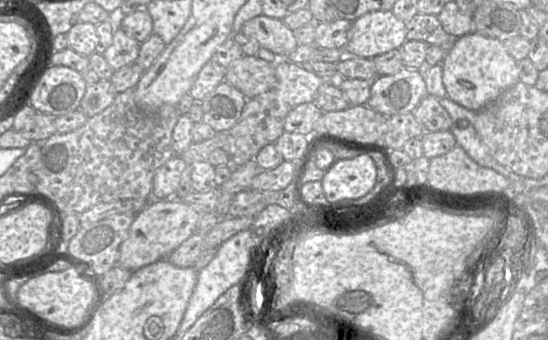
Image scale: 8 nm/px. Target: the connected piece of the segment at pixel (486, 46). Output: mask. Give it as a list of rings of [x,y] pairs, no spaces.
[[[476,32],[454,39],[442,66],[443,83],[448,97],[476,112],[495,102],[519,81],[520,76],[518,63],[507,52],[503,42]]]

